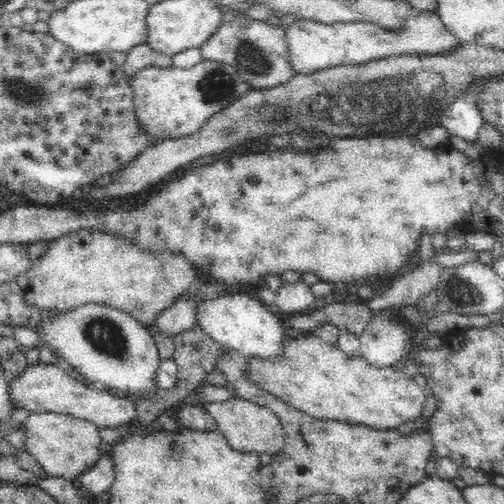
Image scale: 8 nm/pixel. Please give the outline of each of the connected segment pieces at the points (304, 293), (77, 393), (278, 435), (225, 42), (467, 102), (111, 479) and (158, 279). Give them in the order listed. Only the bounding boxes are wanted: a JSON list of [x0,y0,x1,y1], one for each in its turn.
[[273,280,314,313],[8,363,136,428],[205,396,285,455],[200,17,296,89],[440,96,482,142],[78,453,115,499],[14,228,200,327]]

